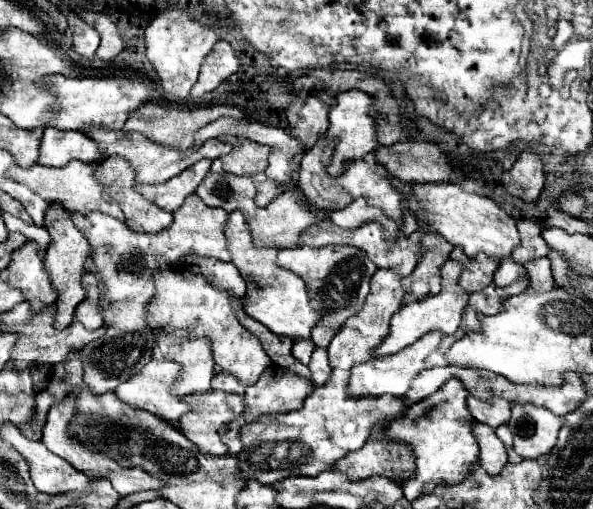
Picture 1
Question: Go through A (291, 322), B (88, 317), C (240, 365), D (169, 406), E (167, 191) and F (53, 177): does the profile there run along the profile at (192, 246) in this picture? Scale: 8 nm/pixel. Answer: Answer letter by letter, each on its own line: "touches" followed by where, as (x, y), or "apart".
A: touches (226, 239)
B: touches (99, 302)
C: touches (155, 295)
D: touches (132, 375)
E: touches (184, 201)
F: touches (101, 213)

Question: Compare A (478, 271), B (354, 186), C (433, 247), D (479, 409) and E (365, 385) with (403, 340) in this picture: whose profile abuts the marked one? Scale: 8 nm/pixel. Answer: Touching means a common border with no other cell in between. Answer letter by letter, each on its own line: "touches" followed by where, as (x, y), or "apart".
A: touches (461, 274)
B: apart
C: touches (436, 293)
D: apart
E: touches (414, 343)

